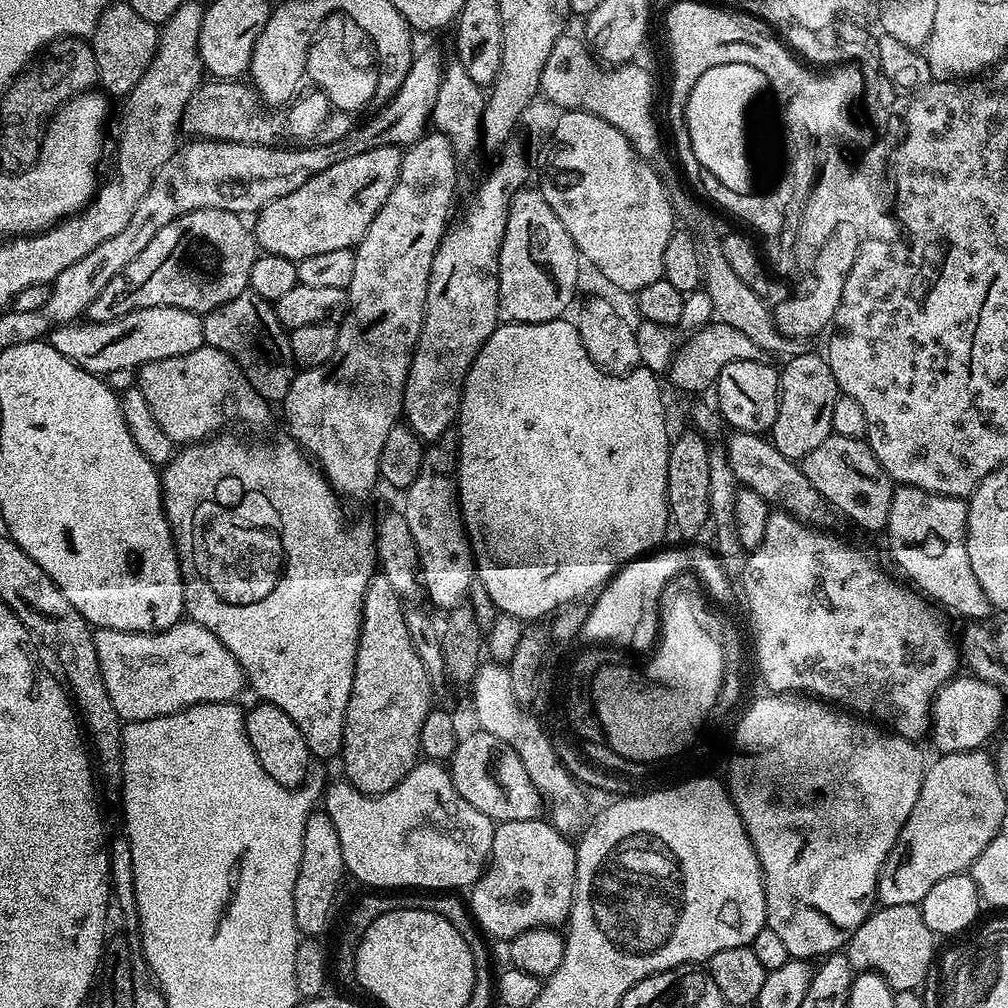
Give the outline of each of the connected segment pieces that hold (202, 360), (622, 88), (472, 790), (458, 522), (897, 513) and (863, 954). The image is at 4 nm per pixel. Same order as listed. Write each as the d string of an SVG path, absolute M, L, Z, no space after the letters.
M207 346L192 351L190 354L178 354L178 358L162 358L158 362L144 364L138 369L138 387L151 413L158 421L158 426L170 434L173 445L187 446L203 442L223 433L231 424L245 424L248 428L260 428L268 420L269 401L250 386L246 374L222 350Z
M565 34L558 38L558 42L554 42L554 50L550 50L550 58L546 58L546 66L542 70L540 75L540 92L542 96L545 96L552 104L557 104L557 109L567 110L569 112L589 112L595 116L601 116L606 122L610 122L618 131L623 134L634 151L642 158L652 158L648 156L656 156L660 152L660 128L662 132L662 124L656 121L656 116L652 113L652 103L656 100L656 88L652 85L651 74L642 66L636 65L636 62L629 62L623 65L615 65L612 67L599 66L597 59L593 56L593 53L589 50L587 43L579 36L571 36L571 34Z
M481 730L473 731L468 737L465 735L459 741L450 759L452 781L458 790L458 794L462 794L462 798L466 798L466 802L470 802L470 806L474 806L474 810L482 810L482 814L486 814L493 822L502 820L526 822L527 820L541 819L546 812L544 797L535 788L534 782L530 780L530 775L526 774L526 767L523 766L519 754L502 739Z
M432 442L425 447L422 470L403 493L402 511L410 535L414 537L420 563L420 582L423 595L432 599L436 608L455 610L464 600L477 579L476 561L472 555L472 542L460 514L458 487L458 448L455 443Z
M897 487L890 502L886 535L888 548L892 551L897 566L913 580L911 583L929 601L935 602L941 609L949 608L956 616L965 616L963 619L968 622L984 622L987 621L988 615L993 615L994 609L990 598L986 598L982 586L978 586L978 578L974 578L974 570L970 570L968 505L961 497L939 496L921 488Z
M919 905L882 906L870 912L862 926L852 932L844 955L853 971L877 972L895 993L909 992L919 989L927 978L936 957L935 940L936 934L926 926Z

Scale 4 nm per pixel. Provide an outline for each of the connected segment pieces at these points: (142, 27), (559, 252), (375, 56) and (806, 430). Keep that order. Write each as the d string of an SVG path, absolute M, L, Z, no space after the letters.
M126 2L112 3L98 18L90 37L94 58L100 71L99 87L109 97L127 97L155 58L157 39L157 25L146 22L146 18L142 18L142 14L138 14L138 10L134 10Z
M525 186L512 196L506 234L500 247L500 320L506 324L541 324L559 320L578 296L580 251L539 187Z
M333 13L325 16L308 47L305 73L315 87L327 97L333 109L354 112L375 99L377 82L382 71L382 58L377 39L365 33L353 16Z
M797 351L789 355L784 364L784 368L779 369L780 374L780 401L778 402L778 414L774 418L774 426L770 430L770 442L788 460L799 462L804 459L810 450L814 450L826 442L828 436L833 435L832 421L834 404L842 395L838 382L830 370L827 359L816 352Z

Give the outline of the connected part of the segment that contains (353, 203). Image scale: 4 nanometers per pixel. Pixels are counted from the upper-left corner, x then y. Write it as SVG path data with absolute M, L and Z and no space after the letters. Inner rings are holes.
M395 146L366 150L366 154L354 154L322 174L314 174L310 182L298 186L291 194L274 198L255 217L256 243L269 256L281 256L300 261L313 254L330 250L355 249L366 234L374 214L382 210L382 202L390 198L394 182L398 182L401 149Z

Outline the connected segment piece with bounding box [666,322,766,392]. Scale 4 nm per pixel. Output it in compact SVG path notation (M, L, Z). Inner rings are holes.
M709 322L704 327L695 329L691 335L688 341L684 340L677 347L666 371L669 382L680 392L704 392L707 388L709 391L715 385L718 374L722 374L722 366L730 366L730 362L764 360L766 356L753 339L729 324Z

